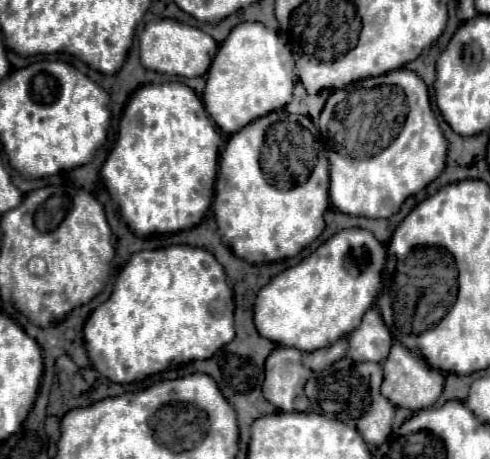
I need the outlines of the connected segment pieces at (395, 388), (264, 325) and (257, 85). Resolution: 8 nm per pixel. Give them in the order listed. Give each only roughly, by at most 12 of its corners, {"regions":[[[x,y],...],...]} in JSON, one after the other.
{"regions":[[[394,342],[382,394],[400,408],[436,404],[444,372]],[[340,230],[254,302],[258,334],[304,352],[358,328],[386,248]],[[240,22],[212,60],[202,100],[234,134],[292,100],[294,56]]]}

